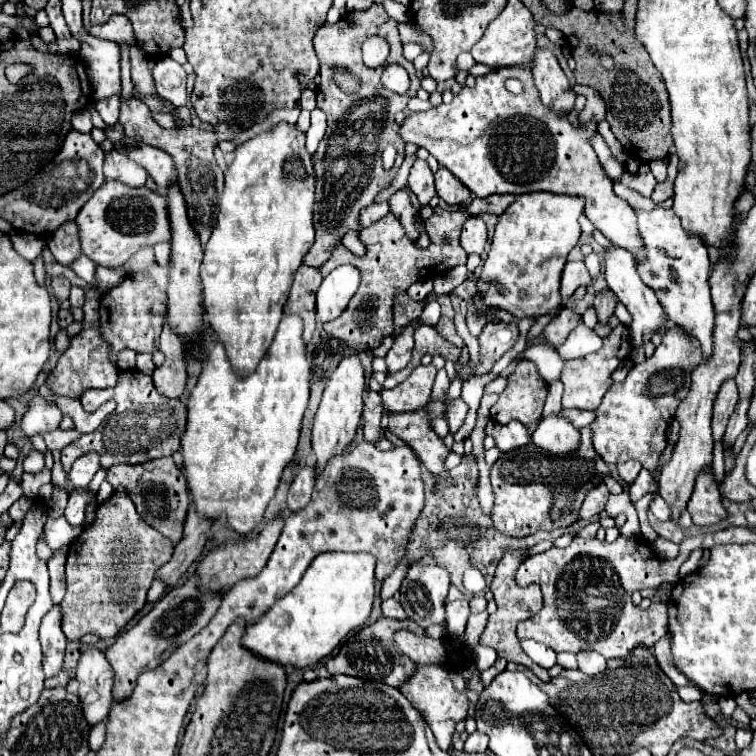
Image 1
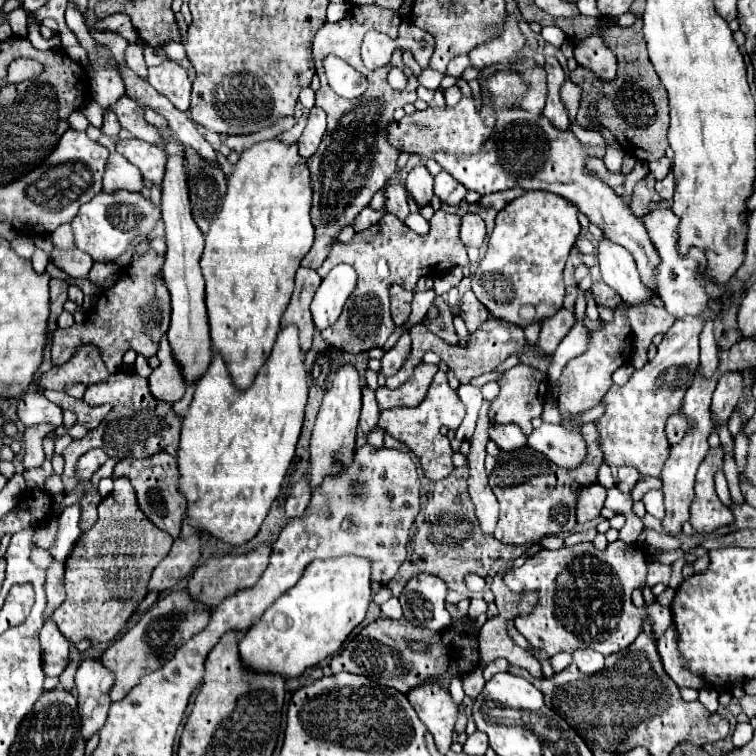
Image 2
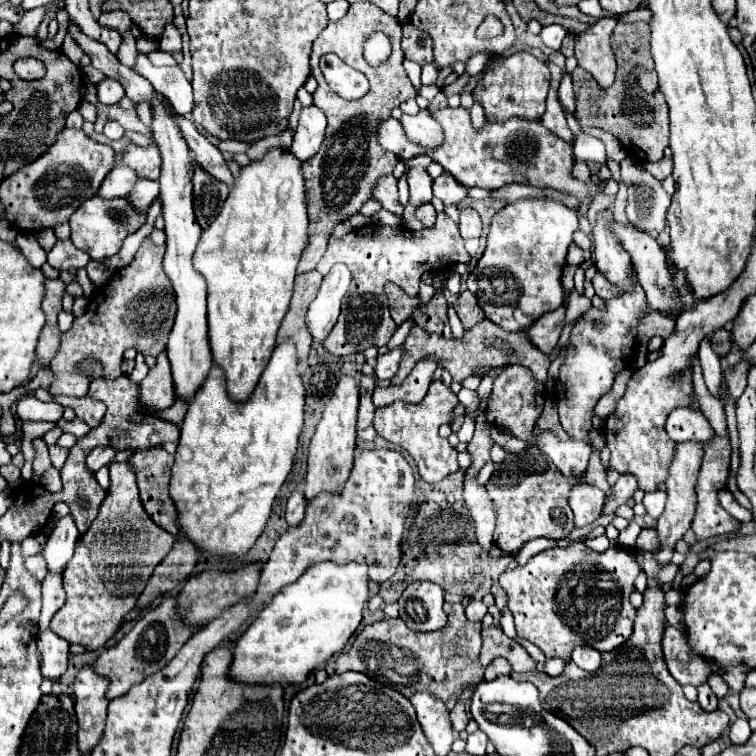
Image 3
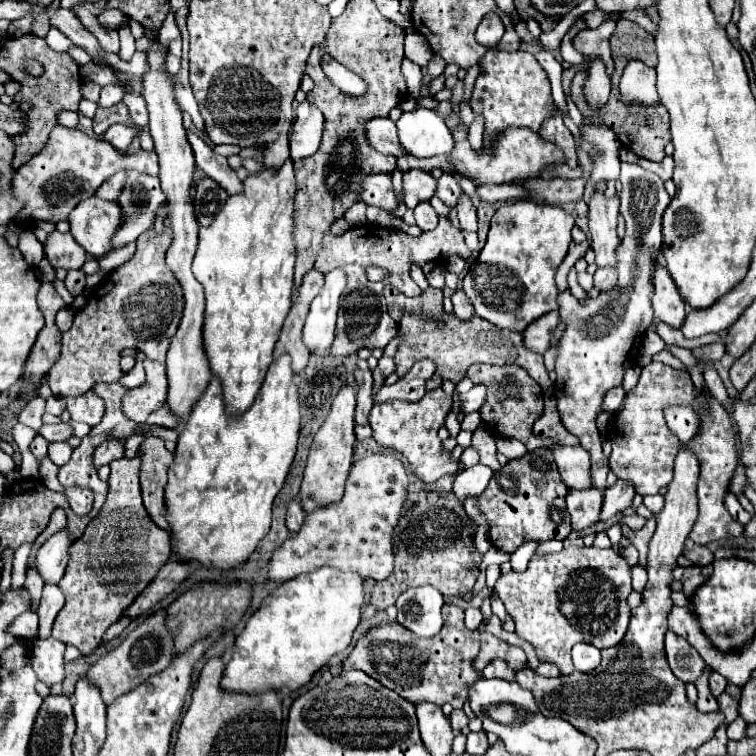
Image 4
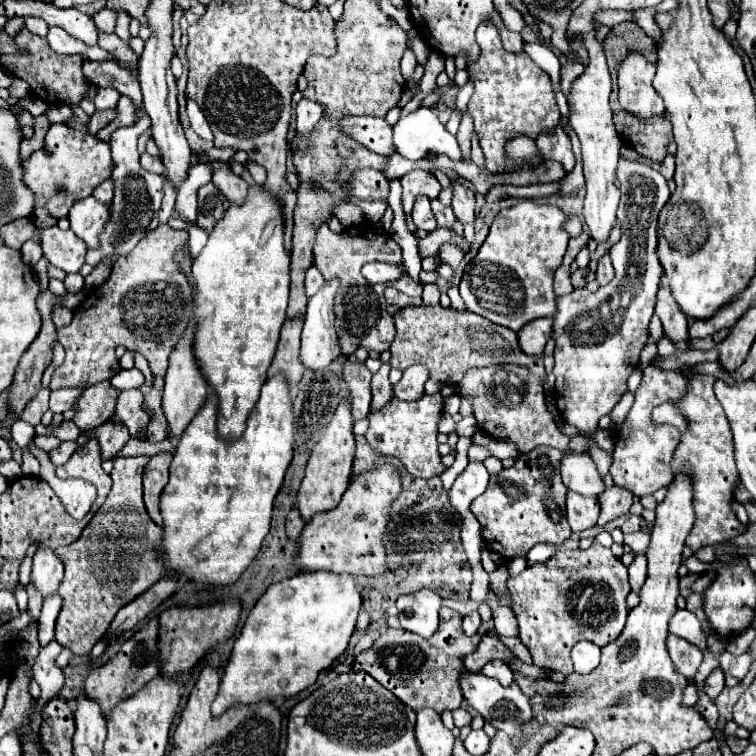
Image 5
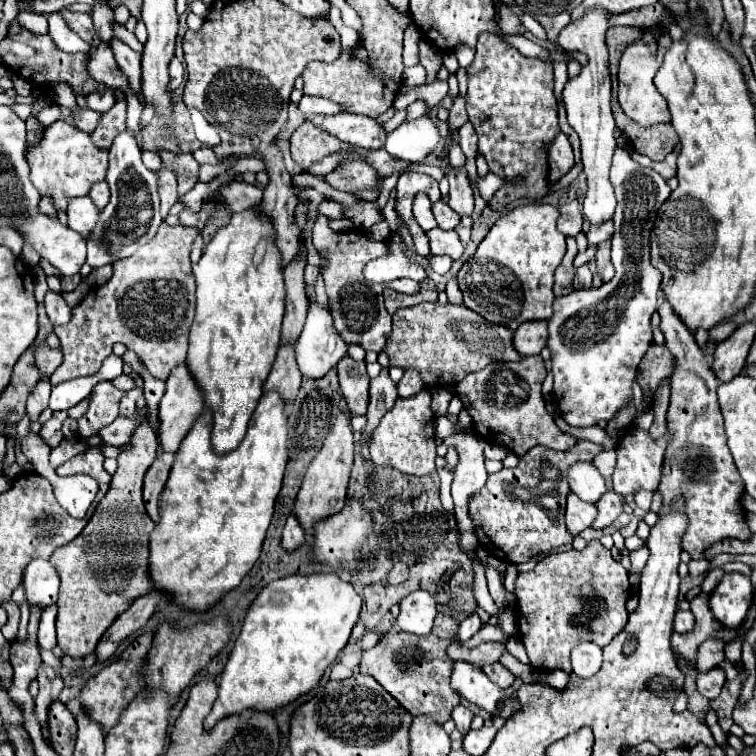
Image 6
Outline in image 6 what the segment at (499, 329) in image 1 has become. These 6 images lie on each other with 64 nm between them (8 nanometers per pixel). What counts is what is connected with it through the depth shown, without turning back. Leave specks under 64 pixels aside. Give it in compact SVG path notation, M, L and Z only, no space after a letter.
M424 302L398 310L392 320L392 332L388 336L388 344L384 346L390 364L404 370L418 370L426 386L446 384L448 388L460 382L468 372L482 370L492 362L520 360L520 354L512 346L512 330L506 326L490 324L464 304Z

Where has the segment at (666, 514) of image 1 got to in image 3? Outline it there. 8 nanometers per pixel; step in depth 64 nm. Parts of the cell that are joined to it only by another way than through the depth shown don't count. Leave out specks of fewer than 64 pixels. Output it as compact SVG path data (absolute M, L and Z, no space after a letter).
M658 490L658 492L652 492L652 494L646 494L646 496L644 496L646 512L648 512L652 518L658 518L660 512L664 512L664 502L666 502L666 492L664 492L664 490Z

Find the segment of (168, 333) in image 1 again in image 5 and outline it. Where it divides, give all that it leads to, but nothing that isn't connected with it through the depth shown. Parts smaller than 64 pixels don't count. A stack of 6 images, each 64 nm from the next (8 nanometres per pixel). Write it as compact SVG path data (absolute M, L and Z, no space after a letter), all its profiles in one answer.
M128 390L120 394L116 408L116 418L128 426L132 438L136 440L146 440L142 432L146 430L150 420L148 412L142 410L142 404L144 404L144 394L140 390Z

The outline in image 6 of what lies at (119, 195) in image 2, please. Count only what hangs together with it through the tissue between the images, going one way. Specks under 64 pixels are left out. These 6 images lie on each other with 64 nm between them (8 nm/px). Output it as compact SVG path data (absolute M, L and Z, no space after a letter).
M88 196L72 200L72 204L68 204L66 214L68 214L68 226L80 232L82 236L90 234L98 220L98 208Z

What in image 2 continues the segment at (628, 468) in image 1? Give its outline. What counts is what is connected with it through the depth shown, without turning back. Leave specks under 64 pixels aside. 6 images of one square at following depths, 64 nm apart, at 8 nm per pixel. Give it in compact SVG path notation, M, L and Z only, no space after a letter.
M620 468L620 470L618 470L618 482L616 482L616 488L628 494L628 492L636 486L638 478L640 478L640 474L636 474L634 468Z

